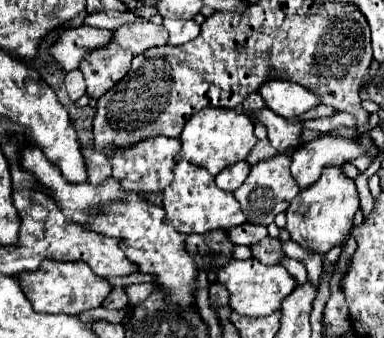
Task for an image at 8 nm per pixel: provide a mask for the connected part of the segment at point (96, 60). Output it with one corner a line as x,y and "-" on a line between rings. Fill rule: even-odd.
135,20
129,24
119,26
117,30
113,30
113,36
109,40
109,44
95,48
93,52
89,52
87,56
83,56
83,60
79,62
79,70
85,76
85,84
87,84
87,96
99,100
109,88
113,88
131,68
131,60
139,54
143,54
143,50
153,48
153,46
163,46
167,40
167,30
163,26
155,26
151,20

